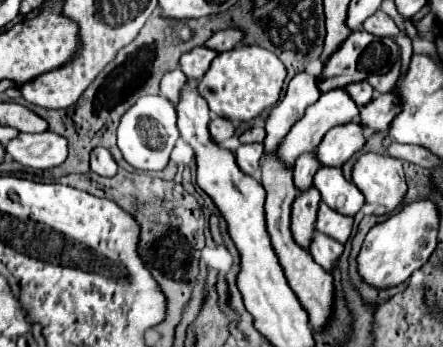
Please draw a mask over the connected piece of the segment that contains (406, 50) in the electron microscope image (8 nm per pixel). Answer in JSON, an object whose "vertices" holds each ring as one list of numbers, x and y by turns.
{"vertices":[[400,32,395,40,401,52,401,75,403,75,403,73,407,73,407,69,409,69,413,48,410,39,403,32]]}

